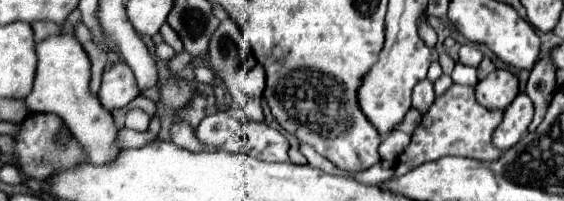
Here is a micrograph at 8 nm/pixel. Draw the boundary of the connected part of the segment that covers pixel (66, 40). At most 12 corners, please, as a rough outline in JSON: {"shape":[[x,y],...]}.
{"shape":[[68,30],[38,42],[30,112],[58,114],[110,162],[118,128],[90,92],[90,58]]}

